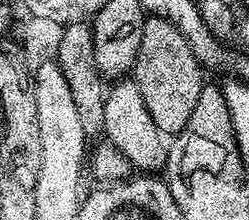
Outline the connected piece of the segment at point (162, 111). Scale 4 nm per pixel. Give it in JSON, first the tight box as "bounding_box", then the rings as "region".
{"bounding_box":[132,16,204,135],"region":[[[147,16],[144,23],[144,35],[140,39],[140,51],[136,55],[136,63],[132,70],[132,80],[140,87],[140,95],[144,97],[144,103],[148,109],[148,115],[152,117],[152,123],[164,135],[177,135],[182,132],[182,128],[188,123],[192,115],[192,107],[196,107],[204,96],[202,90],[203,66],[198,64],[198,60],[192,55],[190,44],[186,37],[159,17]]]}

